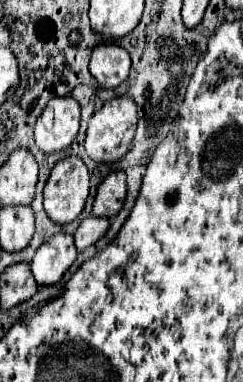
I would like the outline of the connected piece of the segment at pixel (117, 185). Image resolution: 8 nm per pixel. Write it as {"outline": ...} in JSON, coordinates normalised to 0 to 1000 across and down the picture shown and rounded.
{"outline":[[[502,448],[453,453],[395,500],[387,516],[387,563],[469,568],[502,547],[519,516],[519,458]]]}

